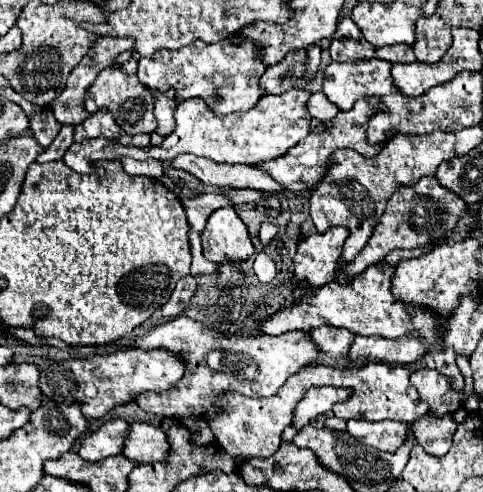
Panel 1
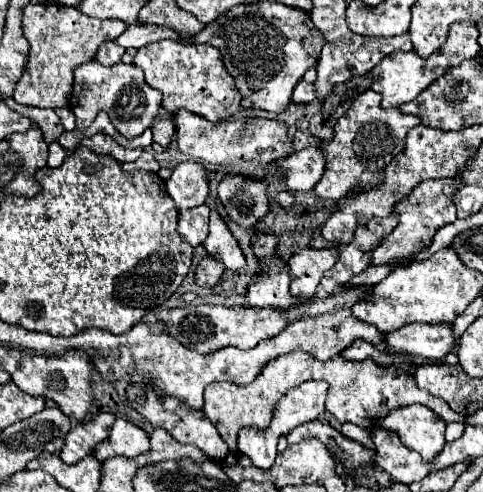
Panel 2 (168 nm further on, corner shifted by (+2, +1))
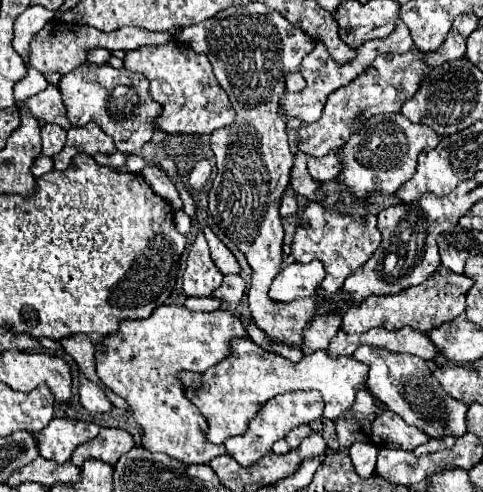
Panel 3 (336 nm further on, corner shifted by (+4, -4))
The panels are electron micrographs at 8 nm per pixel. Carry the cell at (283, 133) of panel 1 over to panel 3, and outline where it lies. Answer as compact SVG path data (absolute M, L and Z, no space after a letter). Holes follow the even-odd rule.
M115 152L115 154L111 154L111 156L107 156L107 154L95 154L93 158L95 158L95 162L101 164L101 166L121 168L121 166L125 166L125 162L129 160L129 154L121 154L121 152Z

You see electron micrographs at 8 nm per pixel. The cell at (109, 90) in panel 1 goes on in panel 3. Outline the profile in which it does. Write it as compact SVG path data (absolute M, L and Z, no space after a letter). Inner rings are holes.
M85 62L85 66L61 78L59 90L69 122L73 126L85 126L89 122L99 124L101 130L115 140L119 152L135 152L149 142L155 130L155 118L161 114L161 106L149 98L149 80L125 68L117 70L113 66L93 66Z

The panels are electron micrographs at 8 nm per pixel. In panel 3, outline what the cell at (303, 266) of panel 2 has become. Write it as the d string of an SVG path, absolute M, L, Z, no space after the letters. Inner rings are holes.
M313 260L309 264L289 264L281 270L281 274L277 274L277 278L271 284L269 296L273 300L281 300L281 302L291 302L295 298L305 298L311 296L317 286L321 284L321 280L325 278L325 270L321 266L321 262Z

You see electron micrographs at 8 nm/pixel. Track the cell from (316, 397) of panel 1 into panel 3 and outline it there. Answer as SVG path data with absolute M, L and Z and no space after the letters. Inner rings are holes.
M315 390L289 392L289 394L281 394L277 398L271 398L269 402L265 402L265 406L257 414L257 418L253 418L253 422L249 422L249 430L245 434L233 436L225 442L227 454L233 456L241 466L253 466L259 462L259 458L269 454L271 446L277 440L281 440L289 430L293 430L301 424L311 424L317 418L321 418L321 414L323 414L323 402L321 402L321 394L317 394Z

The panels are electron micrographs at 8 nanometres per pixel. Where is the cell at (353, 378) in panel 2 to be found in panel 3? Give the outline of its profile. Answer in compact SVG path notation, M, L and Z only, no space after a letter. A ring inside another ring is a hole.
M241 338L233 342L229 358L205 370L201 386L195 392L193 388L185 388L185 394L209 424L209 430L205 432L207 440L223 444L227 438L243 434L249 428L249 420L257 416L267 400L293 390L319 390L325 402L323 416L337 420L341 414L349 414L357 390L367 390L367 372L369 368L363 366L363 362L353 358L333 360L325 354L325 350L315 350L313 354L305 354L299 362L291 362L279 354L265 352L251 338Z

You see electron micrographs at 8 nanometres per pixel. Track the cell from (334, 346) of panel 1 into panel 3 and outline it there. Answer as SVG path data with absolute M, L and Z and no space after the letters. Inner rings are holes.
M359 346L353 352L353 358L367 364L373 370L373 378L367 380L369 390L381 402L385 402L389 410L399 414L407 424L425 430L425 434L429 434L431 438L465 434L467 406L443 392L439 382L431 376L431 368L425 360L411 354L393 354L375 346Z

